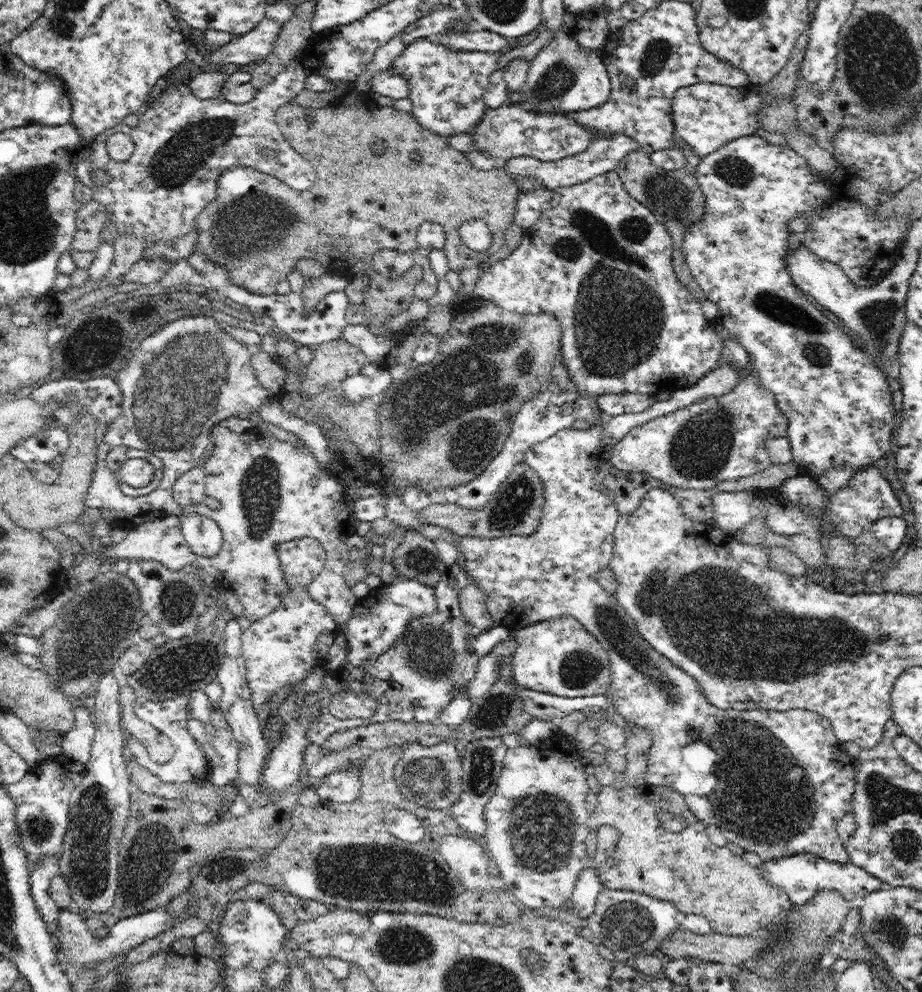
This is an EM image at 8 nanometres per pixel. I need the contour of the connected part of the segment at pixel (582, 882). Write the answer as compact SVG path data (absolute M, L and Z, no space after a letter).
M595 867L584 868L571 896L573 910L581 919L587 920L593 914L602 889L599 870Z

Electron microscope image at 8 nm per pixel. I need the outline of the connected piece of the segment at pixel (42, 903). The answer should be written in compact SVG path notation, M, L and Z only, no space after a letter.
M56 854L52 858L44 858L40 862L36 862L34 870L29 872L31 878L30 894L32 894L36 907L41 911L46 927L50 931L50 938L54 944L54 950L59 954L59 946L57 946L57 928L58 916L61 910L55 904L50 896L50 884L52 877L56 877L59 873L59 859L61 856Z

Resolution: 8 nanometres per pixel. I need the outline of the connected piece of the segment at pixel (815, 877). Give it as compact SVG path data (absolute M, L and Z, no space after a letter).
M794 854L785 858L778 858L763 862L758 867L761 870L761 876L772 886L782 889L789 896L791 901L791 909L796 910L800 906L804 906L808 900L813 898L813 895L820 892L822 889L836 890L846 901L854 902L858 898L864 898L871 892L880 890L882 882L869 874L866 870L855 866L852 863L829 862L822 858L817 858L810 854Z

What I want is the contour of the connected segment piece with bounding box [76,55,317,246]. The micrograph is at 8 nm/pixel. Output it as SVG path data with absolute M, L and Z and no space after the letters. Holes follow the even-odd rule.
M297 55L272 82L260 88L256 96L244 104L228 102L223 95L208 100L200 99L186 83L170 83L155 101L146 104L147 107L140 112L136 127L122 123L96 136L91 144L90 156L76 166L78 183L84 183L92 191L93 198L106 207L108 220L114 222L120 235L132 233L142 237L146 246L162 241L172 244L174 238L181 238L192 231L196 216L208 202L216 198L218 177L228 167L256 169L275 176L294 190L308 190L317 181L316 167L292 148L275 121L276 111L282 105L291 103L305 89L307 76ZM117 132L128 133L134 141L135 149L129 160L114 162L107 153L105 142L111 134ZM98 168L105 170L110 177L105 185L98 186L92 182L90 172Z

